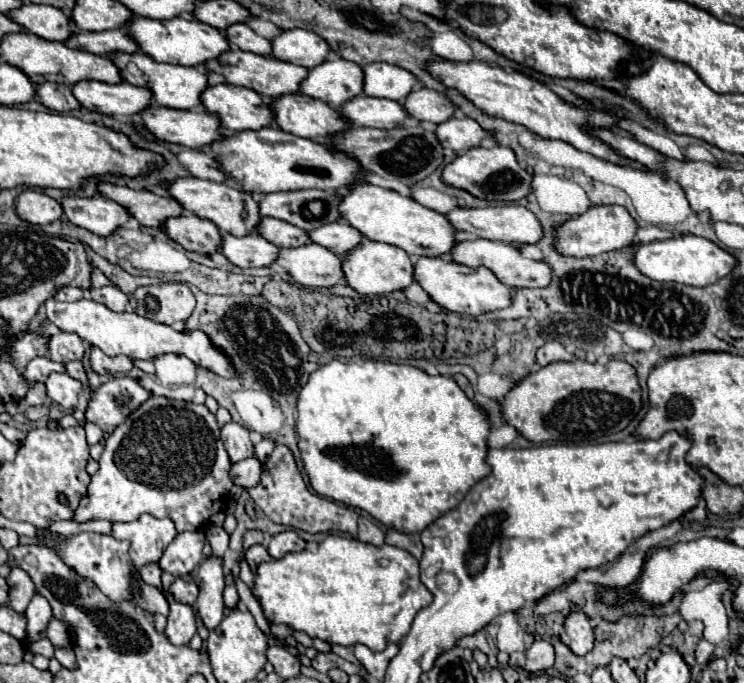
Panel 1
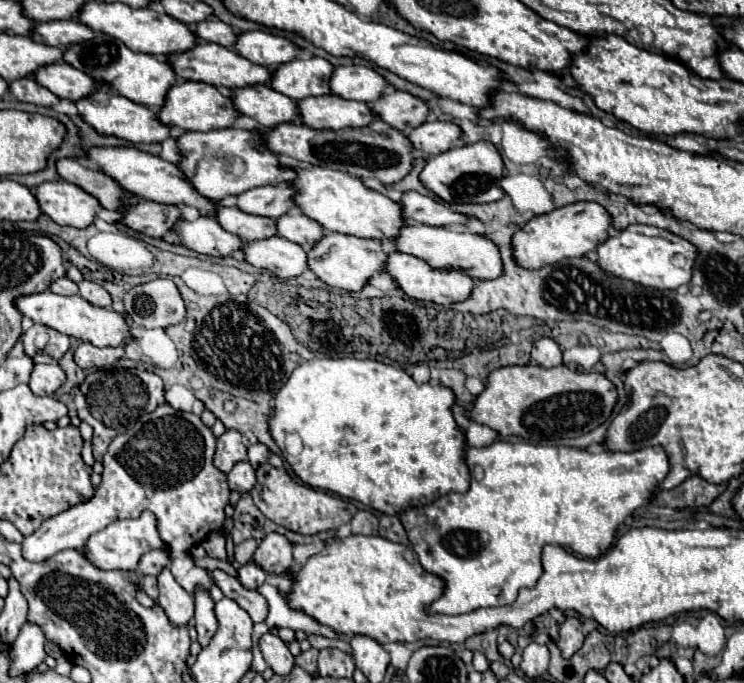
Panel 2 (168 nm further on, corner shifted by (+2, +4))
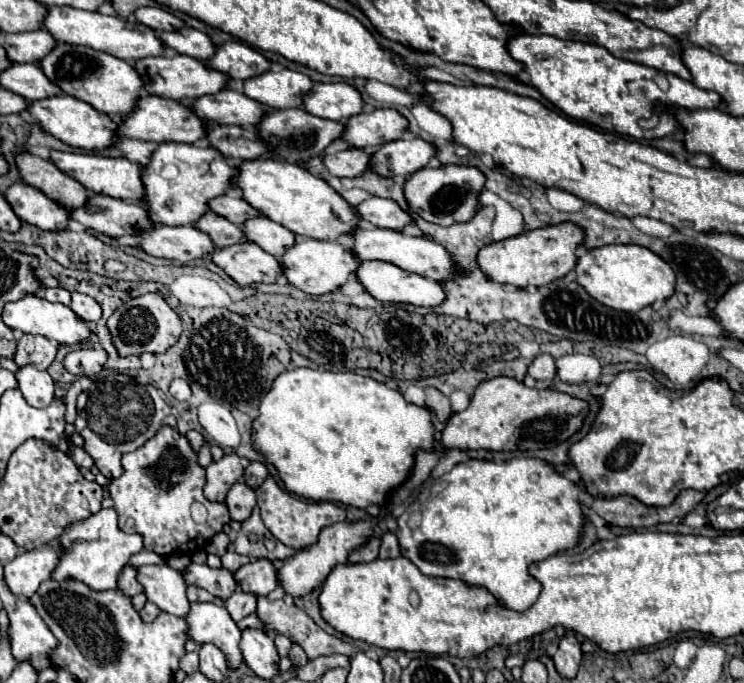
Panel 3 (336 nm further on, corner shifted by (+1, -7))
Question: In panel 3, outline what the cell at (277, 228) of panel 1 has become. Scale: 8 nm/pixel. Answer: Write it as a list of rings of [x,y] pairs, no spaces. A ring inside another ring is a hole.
[[[207,211],[205,215],[201,215],[195,223],[195,229],[207,233],[213,241],[215,247],[229,247],[231,243],[239,243],[245,241],[243,239],[243,231],[239,231],[239,225],[227,223],[227,219],[219,219],[219,215],[211,215],[211,211]]]

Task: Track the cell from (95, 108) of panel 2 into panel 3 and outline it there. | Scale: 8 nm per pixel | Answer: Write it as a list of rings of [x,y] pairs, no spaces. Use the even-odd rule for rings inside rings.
[[[53,95],[47,99],[31,101],[27,105],[27,111],[33,115],[35,123],[45,133],[53,135],[55,139],[59,139],[71,147],[85,149],[85,151],[99,151],[99,149],[111,147],[117,141],[113,117],[99,115],[99,111],[95,111],[93,107],[87,107],[87,103],[79,103],[77,99],[71,99],[69,95]]]

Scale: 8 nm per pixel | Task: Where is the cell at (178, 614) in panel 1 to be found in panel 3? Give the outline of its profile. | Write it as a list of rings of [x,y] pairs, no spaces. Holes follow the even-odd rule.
[[[167,563],[141,565],[137,569],[137,581],[147,595],[147,601],[155,603],[161,611],[183,617],[189,611],[187,585],[183,577]]]

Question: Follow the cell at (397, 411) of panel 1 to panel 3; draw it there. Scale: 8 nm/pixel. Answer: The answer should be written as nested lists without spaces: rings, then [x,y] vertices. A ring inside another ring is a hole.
[[[297,367],[285,373],[279,373],[271,385],[271,389],[263,395],[263,399],[259,401],[259,415],[253,419],[253,433],[255,433],[255,451],[259,451],[261,455],[265,455],[265,459],[275,465],[285,489],[289,493],[295,493],[299,497],[311,499],[311,501],[335,501],[335,503],[343,503],[343,505],[353,505],[359,509],[367,509],[371,505],[383,505],[389,491],[399,487],[411,473],[411,467],[415,463],[415,451],[417,449],[433,449],[433,421],[431,421],[431,413],[425,407],[415,407],[411,403],[407,403],[403,399],[403,395],[397,389],[389,389],[383,383],[377,383],[371,377],[361,377],[353,371],[348,372],[332,372],[329,370],[320,371],[318,369],[309,369],[305,367]]]

